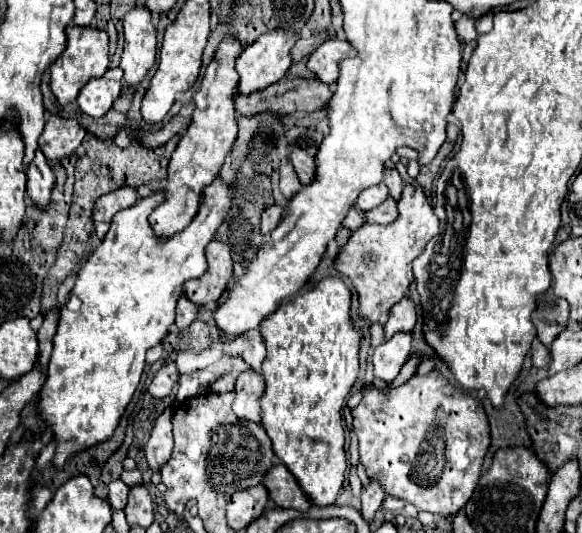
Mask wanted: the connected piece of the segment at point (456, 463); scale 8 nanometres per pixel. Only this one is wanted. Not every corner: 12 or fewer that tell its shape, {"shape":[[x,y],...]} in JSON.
{"shape":[[414,373],[352,409],[386,495],[442,517],[490,447],[476,397]]}

